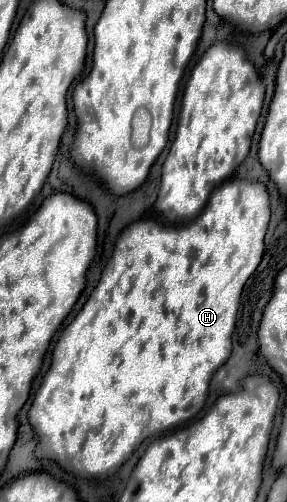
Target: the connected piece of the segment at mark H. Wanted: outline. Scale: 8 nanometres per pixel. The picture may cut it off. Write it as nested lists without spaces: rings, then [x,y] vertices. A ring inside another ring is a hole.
[[[230,179],[224,181],[220,187],[216,187],[216,191],[212,191],[206,207],[202,209],[202,213],[188,221],[186,225],[158,225],[154,221],[138,221],[134,225],[130,225],[116,241],[116,247],[128,247],[130,255],[116,255],[112,253],[110,261],[106,263],[100,283],[96,285],[96,289],[92,291],[92,295],[88,297],[86,305],[82,307],[82,311],[74,317],[74,321],[62,331],[54,353],[52,353],[52,365],[48,369],[48,373],[42,379],[42,385],[32,401],[32,407],[28,411],[28,421],[38,437],[38,447],[36,447],[36,457],[38,459],[54,459],[60,463],[60,466],[71,471],[76,476],[82,478],[107,479],[114,475],[124,461],[132,455],[132,451],[148,437],[168,431],[174,425],[180,425],[188,419],[192,419],[206,403],[208,397],[208,387],[210,387],[210,379],[214,375],[214,371],[230,357],[232,353],[232,333],[234,333],[234,325],[236,325],[236,315],[238,315],[238,307],[240,307],[240,295],[244,289],[244,283],[248,281],[248,277],[256,271],[256,267],[262,261],[264,255],[264,235],[268,229],[268,221],[270,221],[270,203],[268,203],[268,191],[262,183],[254,183],[254,181],[246,181],[246,179]]]

